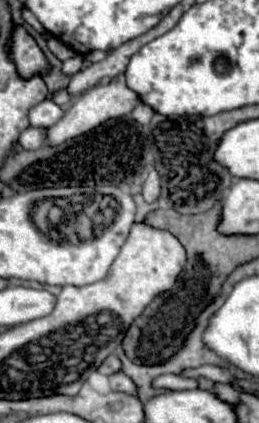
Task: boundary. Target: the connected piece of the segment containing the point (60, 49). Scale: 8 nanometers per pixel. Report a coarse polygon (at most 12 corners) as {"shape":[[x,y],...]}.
{"shape":[[55,36],[47,38],[47,46],[59,60],[75,54]]}

